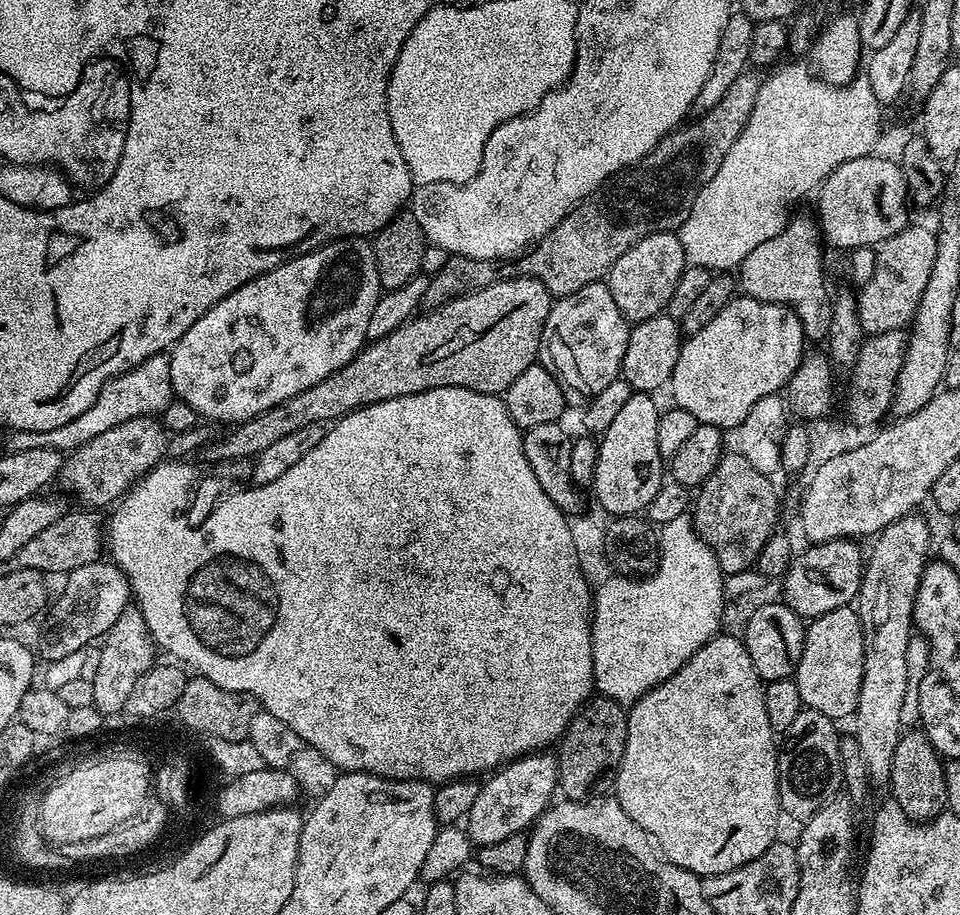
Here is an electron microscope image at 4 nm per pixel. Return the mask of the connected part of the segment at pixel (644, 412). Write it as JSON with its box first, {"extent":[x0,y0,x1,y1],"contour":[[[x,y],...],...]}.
{"extent":[591,392,666,518],"contour":[[[633,392],[630,398],[626,398],[626,403],[623,404],[620,413],[614,417],[614,422],[610,422],[610,426],[607,430],[602,433],[599,437],[598,443],[600,449],[598,450],[598,466],[594,470],[594,482],[591,484],[591,491],[596,491],[595,502],[601,509],[606,511],[609,517],[615,518],[618,516],[635,516],[637,514],[643,513],[648,507],[648,503],[654,498],[654,494],[658,494],[660,485],[665,483],[666,480],[666,460],[665,457],[661,456],[658,450],[658,418],[662,411],[661,405],[656,405],[657,397],[655,395],[649,394],[647,392]]]}

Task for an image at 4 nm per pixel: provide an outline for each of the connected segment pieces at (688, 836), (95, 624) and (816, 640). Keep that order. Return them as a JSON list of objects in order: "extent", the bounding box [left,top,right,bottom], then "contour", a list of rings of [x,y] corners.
[{"extent":[614,635,782,878],"contour":[[[724,635],[713,636],[673,676],[666,678],[666,682],[654,686],[654,690],[638,698],[635,704],[627,709],[628,733],[625,752],[622,754],[619,768],[614,773],[614,798],[622,806],[622,810],[626,810],[626,814],[630,814],[630,818],[634,818],[634,822],[638,822],[638,826],[648,832],[669,862],[674,866],[682,866],[682,870],[690,870],[701,878],[738,870],[746,866],[746,862],[758,858],[777,839],[776,827],[779,826],[780,820],[782,821],[780,779],[776,773],[778,740],[770,726],[770,718],[766,718],[765,681],[761,680],[754,670],[743,639],[739,635]]]},{"extent":[34,559,133,660],"contour":[[[103,559],[78,566],[78,570],[67,573],[65,580],[68,581],[65,582],[60,597],[51,601],[42,616],[44,625],[40,628],[40,637],[34,643],[39,659],[41,656],[44,660],[64,660],[67,656],[82,651],[91,640],[99,641],[117,622],[133,595],[132,585],[125,572]]]},{"extent":[794,607,864,722],"contour":[[[855,607],[830,610],[815,617],[807,625],[802,646],[802,658],[794,677],[800,703],[804,708],[818,710],[834,722],[841,722],[855,713],[858,694],[862,690],[864,669],[864,635],[859,611]]]}]

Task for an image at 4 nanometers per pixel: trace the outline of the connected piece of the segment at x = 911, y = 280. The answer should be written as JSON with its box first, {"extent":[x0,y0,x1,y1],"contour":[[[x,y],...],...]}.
{"extent":[856,224,936,336],"contour":[[[915,224],[902,229],[875,249],[876,261],[867,273],[868,281],[856,296],[856,313],[862,330],[868,336],[877,336],[895,328],[903,329],[916,312],[922,290],[926,290],[930,270],[934,267],[936,233],[931,227]]]}

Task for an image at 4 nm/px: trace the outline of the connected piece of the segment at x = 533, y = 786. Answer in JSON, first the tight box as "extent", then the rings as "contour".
{"extent":[466,750,559,848],"contour":[[[541,750],[519,756],[495,769],[481,783],[478,798],[474,798],[474,806],[470,806],[466,817],[466,831],[473,845],[480,848],[494,846],[494,842],[502,842],[502,838],[531,829],[548,811],[554,800],[552,795],[557,795],[559,778],[557,757],[550,753]]]}

